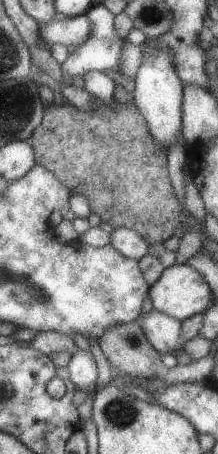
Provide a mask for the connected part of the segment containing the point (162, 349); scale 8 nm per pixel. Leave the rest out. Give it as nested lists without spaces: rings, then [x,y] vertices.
[[[154,309],[141,318],[141,326],[146,338],[162,355],[174,355],[180,348],[183,348],[185,342],[180,340],[182,320],[176,320],[167,314],[160,314]]]

